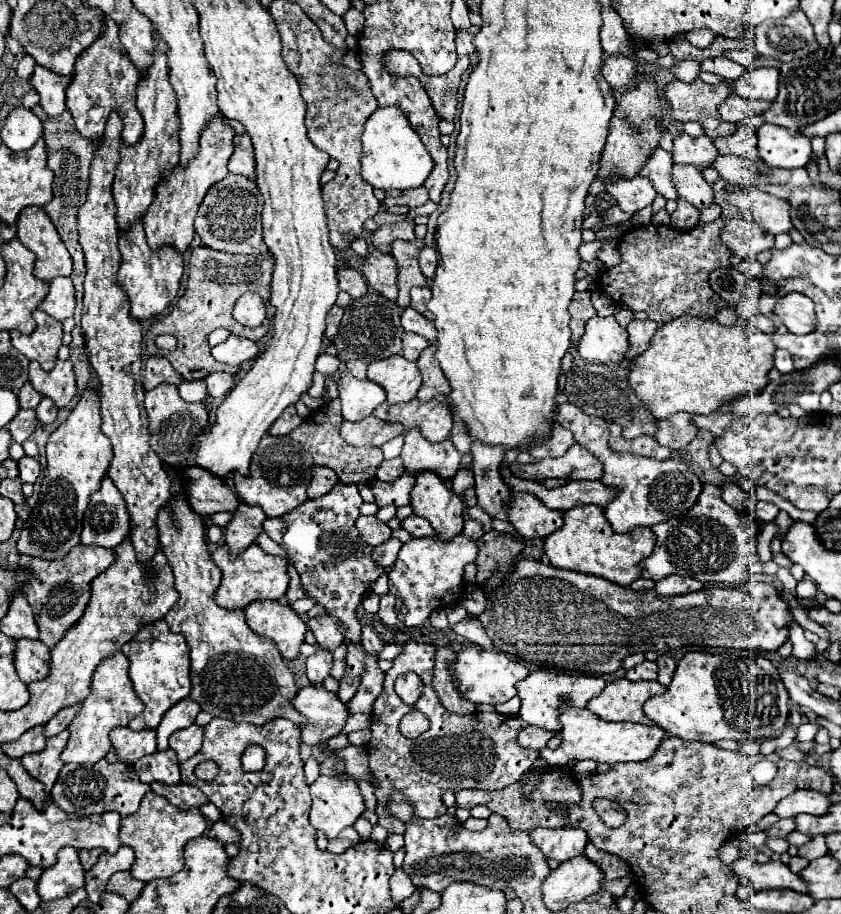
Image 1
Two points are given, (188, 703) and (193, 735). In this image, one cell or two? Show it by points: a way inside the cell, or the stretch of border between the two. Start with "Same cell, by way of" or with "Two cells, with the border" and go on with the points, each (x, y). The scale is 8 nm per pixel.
Two cells, with the border (168, 748), (169, 737), (173, 733), (175, 733), (175, 731), (179, 731), (179, 729), (184, 729), (185, 727), (192, 725), (193, 723)

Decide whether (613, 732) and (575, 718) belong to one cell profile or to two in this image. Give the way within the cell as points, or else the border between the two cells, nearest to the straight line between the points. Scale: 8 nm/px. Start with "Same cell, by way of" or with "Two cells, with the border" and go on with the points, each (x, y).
Same cell, by way of (594, 732)

